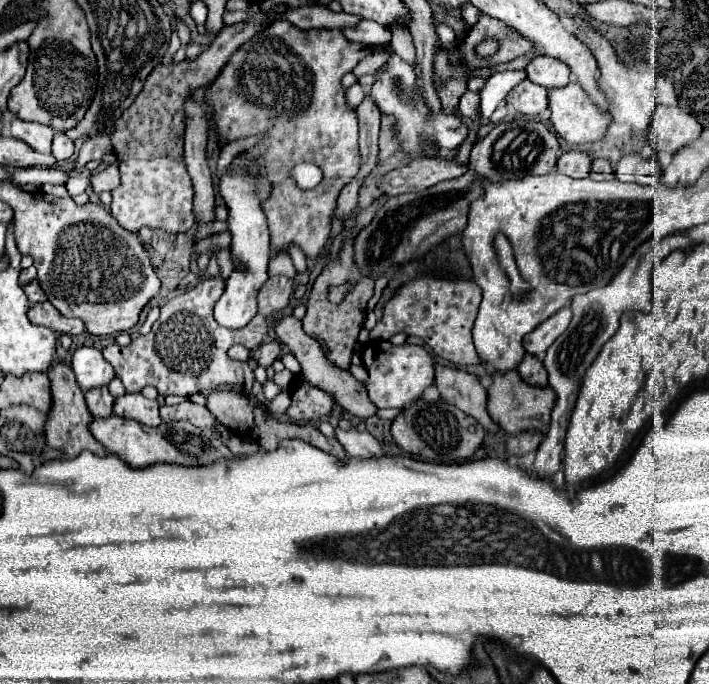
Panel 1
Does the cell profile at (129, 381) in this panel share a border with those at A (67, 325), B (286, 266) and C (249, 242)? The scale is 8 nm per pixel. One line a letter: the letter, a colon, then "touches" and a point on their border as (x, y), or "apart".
A: apart
B: touches (283, 275)
C: touches (248, 321)

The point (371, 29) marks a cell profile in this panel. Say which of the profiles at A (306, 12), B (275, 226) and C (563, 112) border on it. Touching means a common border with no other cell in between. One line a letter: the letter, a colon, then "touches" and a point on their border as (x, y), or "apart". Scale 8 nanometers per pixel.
A: touches (351, 26)
B: touches (355, 40)
C: apart

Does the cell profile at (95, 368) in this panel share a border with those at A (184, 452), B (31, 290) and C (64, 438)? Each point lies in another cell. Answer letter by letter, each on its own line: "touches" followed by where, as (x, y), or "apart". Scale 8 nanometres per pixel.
A: apart
B: apart
C: touches (76, 379)

